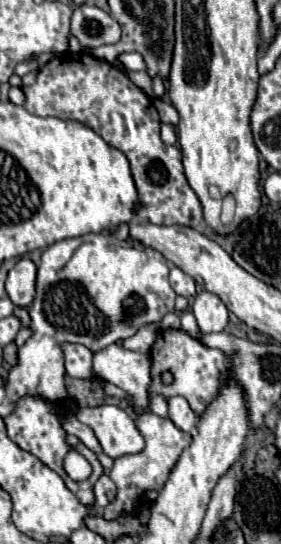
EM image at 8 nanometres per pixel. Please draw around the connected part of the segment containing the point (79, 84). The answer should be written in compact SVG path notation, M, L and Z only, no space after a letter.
M90 54L54 56L38 70L34 84L20 88L26 98L24 108L30 114L78 120L126 154L140 196L140 208L136 210L140 218L148 218L152 224L200 228L202 204L184 178L180 148L162 142L160 118L152 100L122 70Z

